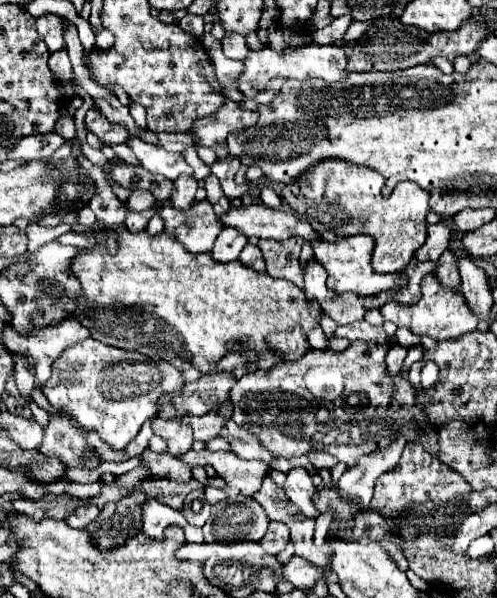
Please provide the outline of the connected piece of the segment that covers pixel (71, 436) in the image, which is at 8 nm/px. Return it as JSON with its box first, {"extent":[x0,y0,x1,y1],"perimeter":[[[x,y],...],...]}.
{"extent":[39,417,103,469],"perimeter":[[[53,417],[49,425],[45,425],[45,437],[39,445],[39,451],[45,455],[57,455],[61,457],[69,467],[97,469],[103,459],[97,455],[95,447],[89,445],[85,435],[77,429],[77,425],[67,417]]]}

